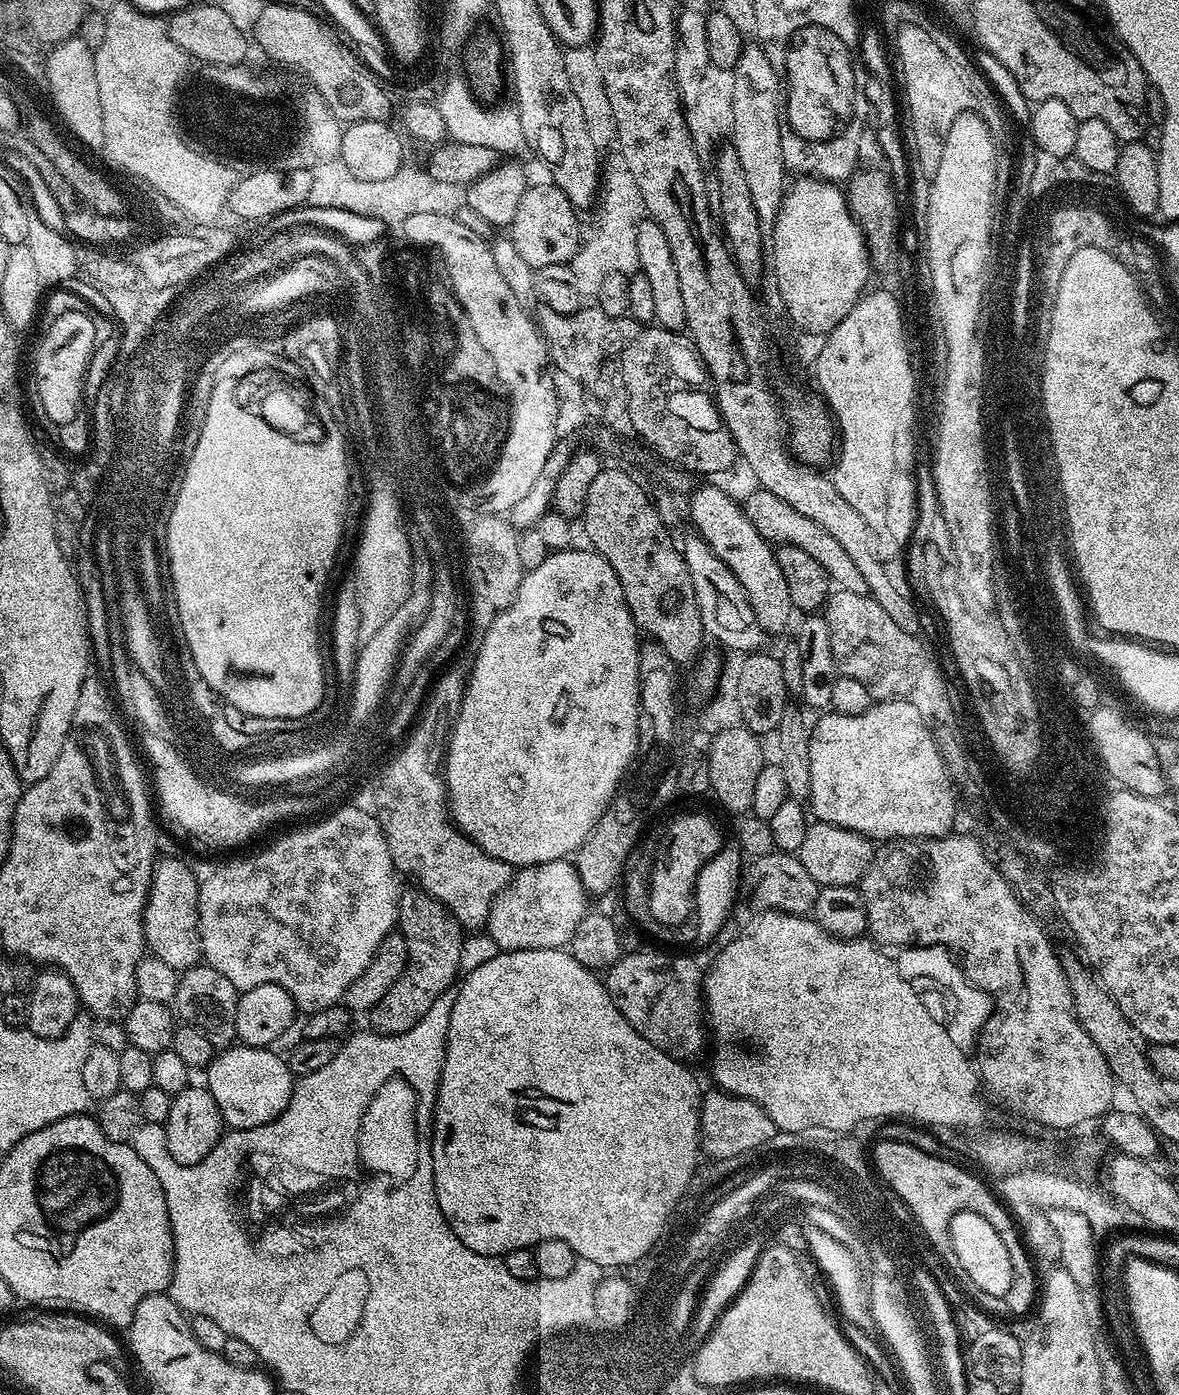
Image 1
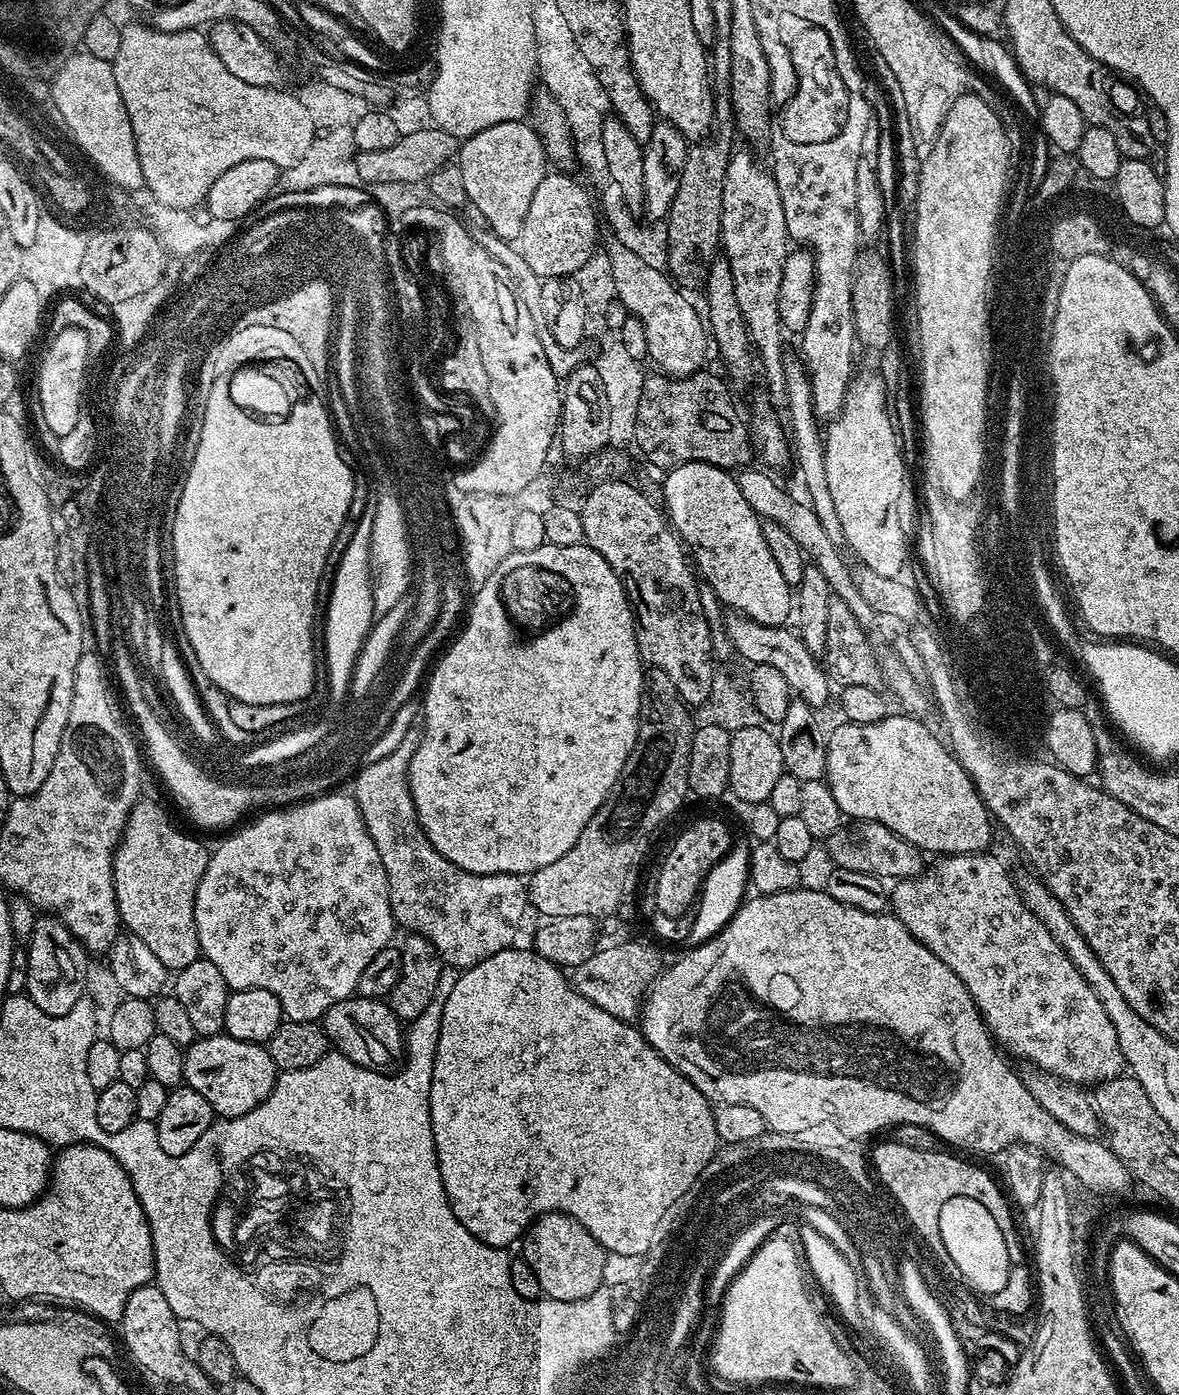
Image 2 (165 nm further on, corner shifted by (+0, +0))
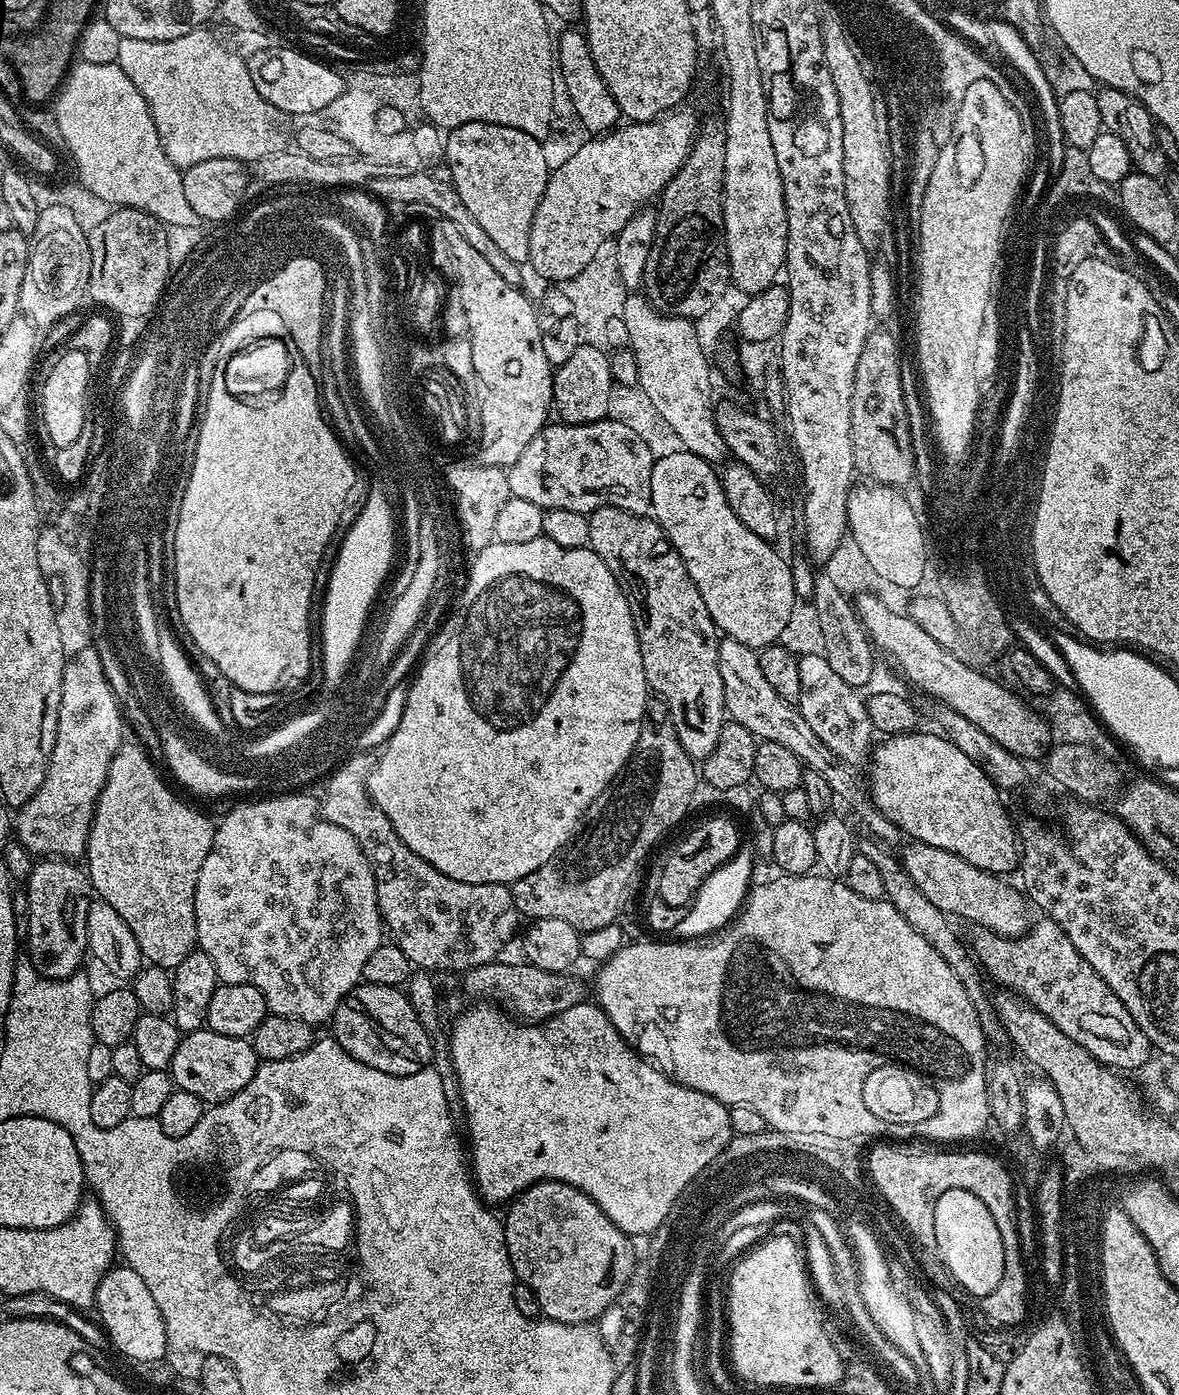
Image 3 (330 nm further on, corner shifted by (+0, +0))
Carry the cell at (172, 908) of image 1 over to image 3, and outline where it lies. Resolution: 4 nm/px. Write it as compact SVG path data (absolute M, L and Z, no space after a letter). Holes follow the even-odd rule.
M125 742L120 745L120 751L110 764L104 788L96 799L96 812L92 816L92 828L88 831L86 871L95 895L110 902L110 906L118 910L122 922L130 926L134 938L138 938L145 961L149 965L171 970L197 947L194 894L198 870L202 870L206 854L210 854L214 824L198 809L179 800L164 785L156 768L157 765L139 743Z

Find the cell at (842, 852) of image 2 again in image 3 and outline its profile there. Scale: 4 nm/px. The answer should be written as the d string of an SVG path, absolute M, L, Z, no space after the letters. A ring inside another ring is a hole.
M908 842L903 848L902 863L906 874L910 874L914 886L918 886L938 910L947 912L952 918L961 916L972 926L989 928L999 936L1023 936L1028 931L1029 901L1019 887L1011 888L1004 881L1007 879L994 872L983 872L978 866L970 866L966 858L958 858L958 854L950 854L950 850L938 850L938 846Z

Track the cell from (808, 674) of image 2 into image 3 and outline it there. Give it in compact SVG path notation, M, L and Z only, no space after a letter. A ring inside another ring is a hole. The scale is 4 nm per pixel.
M824 655L799 657L798 674L802 678L802 694L798 707L807 725L838 759L849 766L860 763L863 765L869 759L870 749L874 744L874 729L865 697L860 697L861 693L857 689L851 688L834 674Z

